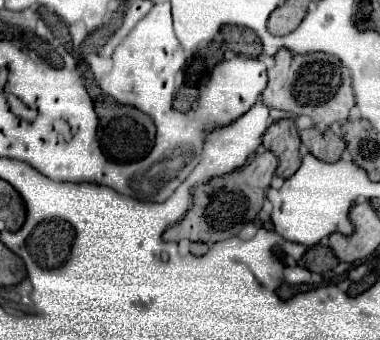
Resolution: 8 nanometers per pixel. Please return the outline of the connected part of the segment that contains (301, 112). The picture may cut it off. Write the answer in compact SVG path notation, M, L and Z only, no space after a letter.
M279 50L275 66L269 70L267 88L263 90L263 104L297 116L309 116L315 124L345 122L349 110L355 106L349 70L331 54L289 54L289 50Z

